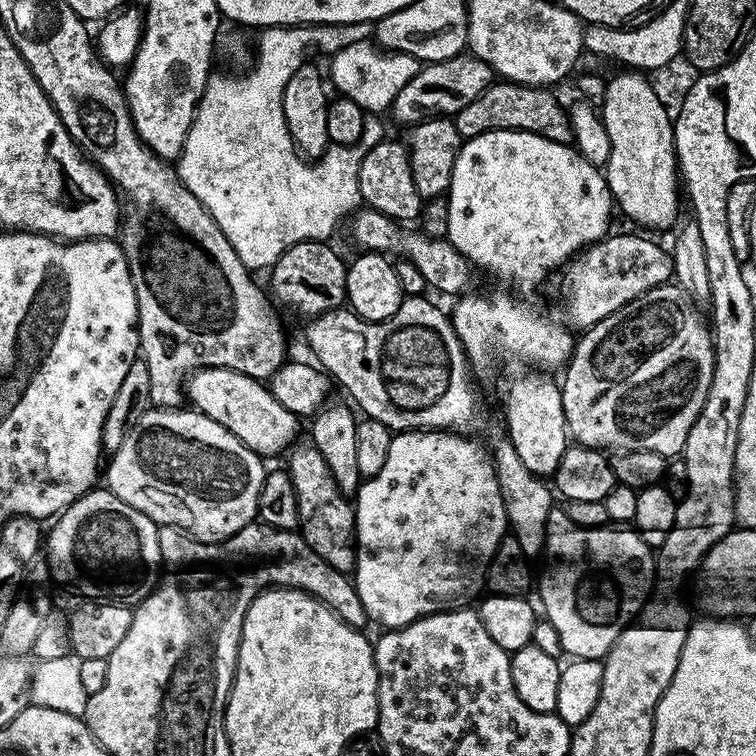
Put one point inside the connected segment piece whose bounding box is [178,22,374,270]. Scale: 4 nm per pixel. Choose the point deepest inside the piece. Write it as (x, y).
(238, 159)

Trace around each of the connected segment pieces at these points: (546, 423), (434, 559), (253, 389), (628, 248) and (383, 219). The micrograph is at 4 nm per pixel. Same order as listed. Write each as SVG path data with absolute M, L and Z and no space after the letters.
M540 370L520 371L524 372L514 373L500 388L500 400L504 403L504 424L508 427L506 439L514 446L514 450L518 450L518 458L522 458L526 470L530 470L536 476L552 478L558 470L558 462L562 462L562 454L566 454L570 446L568 423L562 410L560 384L548 377L551 375Z
M409 430L393 435L390 442L390 454L386 454L386 463L378 474L367 477L361 483L354 497L356 509L356 566L354 569L354 583L358 590L358 598L362 598L362 606L366 610L369 621L384 630L404 628L418 618L428 616L432 612L443 612L445 608L459 605L471 592L476 592L486 580L488 564L492 561L494 550L498 550L498 542L506 535L508 519L506 510L502 506L502 494L498 490L496 465L492 453L486 447L464 434L457 434L447 430Z
M225 368L199 369L187 377L186 396L190 404L192 400L191 407L195 411L206 414L210 418L214 418L214 422L226 426L226 430L230 430L230 434L234 434L234 438L238 438L251 452L255 452L261 458L276 456L279 452L287 453L297 439L295 436L298 417L290 414L290 410L286 410L286 406L282 406L282 402L278 402L278 398L274 398L272 391L261 381L250 378L246 374L238 374L234 370Z
M609 234L573 256L563 265L559 276L560 304L564 307L565 316L563 319L573 329L587 330L602 322L602 318L614 314L614 310L622 310L626 302L669 283L674 276L672 253L665 245L663 248L644 236Z
M367 206L361 207L351 217L350 223L352 223L352 236L356 239L360 250L391 254L393 257L414 262L414 266L418 266L419 272L422 273L422 278L426 278L431 291L456 298L471 289L468 287L472 284L474 266L447 238L443 240L430 238L415 227L405 226L399 220L391 220L386 214Z

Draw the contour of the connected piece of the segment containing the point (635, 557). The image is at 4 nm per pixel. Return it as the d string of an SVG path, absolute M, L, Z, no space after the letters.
M554 510L548 519L548 537L544 543L544 551L542 553L542 561L544 560L544 573L539 573L538 588L540 584L540 604L543 619L550 622L550 626L554 626L554 630L558 630L558 638L562 642L564 652L569 657L577 660L603 660L608 655L609 650L614 646L614 642L618 638L618 634L622 634L622 630L627 628L640 609L643 608L645 600L649 599L650 589L654 584L654 552L648 547L648 544L639 532L628 526L605 526L602 528L583 528L574 522L570 522L570 518L562 510Z

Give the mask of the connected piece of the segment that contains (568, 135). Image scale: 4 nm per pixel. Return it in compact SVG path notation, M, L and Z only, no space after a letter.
M493 82L474 102L462 106L454 117L458 134L464 140L472 140L484 132L510 130L511 132L533 132L551 140L568 142L572 139L572 127L568 125L568 108L560 105L555 91L544 86Z

